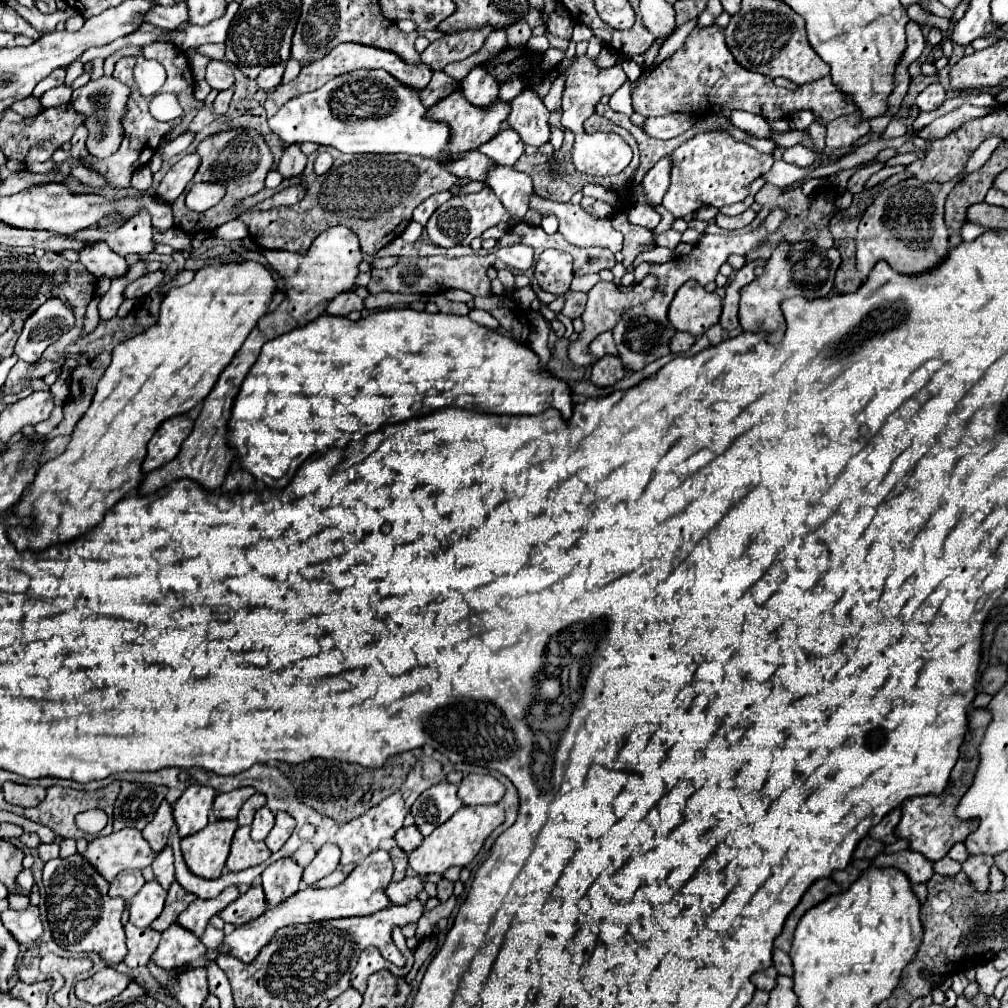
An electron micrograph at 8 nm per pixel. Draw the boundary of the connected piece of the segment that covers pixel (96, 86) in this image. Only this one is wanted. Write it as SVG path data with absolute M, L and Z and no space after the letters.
M102 75L98 81L90 81L88 85L80 87L72 93L72 107L80 115L84 115L84 125L88 129L88 141L96 145L96 147L86 147L90 155L102 159L102 157L108 157L118 151L120 139L124 135L120 121L124 117L124 107L128 107L130 93L132 93L132 89L112 75L110 77Z

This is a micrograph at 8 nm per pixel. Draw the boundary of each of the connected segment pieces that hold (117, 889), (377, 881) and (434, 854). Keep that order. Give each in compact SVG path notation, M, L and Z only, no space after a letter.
M130 869L130 871L122 871L112 883L110 883L110 891L108 895L110 897L122 897L125 901L125 910L121 917L122 925L128 922L128 903L130 899L140 891L140 887L144 885L144 877L142 877L142 871L136 871L136 869Z
M374 851L368 855L362 863L356 865L356 869L348 875L348 879L336 887L330 889L318 889L318 887L306 887L300 889L296 895L288 897L284 903L276 907L268 907L258 919L234 929L230 935L224 935L224 941L218 949L206 949L204 959L196 959L196 963L182 965L178 969L170 969L172 975L176 975L182 969L196 969L196 967L206 967L208 961L216 961L220 955L232 955L240 959L242 963L252 963L256 955L262 951L264 945L270 943L274 933L282 927L288 925L308 925L308 923L318 923L318 921L328 921L328 919L340 919L340 917L356 917L356 915L370 915L380 909L386 909L390 905L390 899L386 897L384 889L388 887L392 879L392 861L388 851Z
M478 805L478 807L462 807L456 811L456 815L452 815L444 825L436 827L432 831L432 835L428 835L422 845L418 849L414 849L408 855L410 867L418 873L418 875L426 875L426 873L436 873L442 875L446 869L458 865L458 867L466 867L474 861L474 857L478 855L478 851L482 849L484 841L488 839L488 835L504 823L504 809L500 809L498 805Z

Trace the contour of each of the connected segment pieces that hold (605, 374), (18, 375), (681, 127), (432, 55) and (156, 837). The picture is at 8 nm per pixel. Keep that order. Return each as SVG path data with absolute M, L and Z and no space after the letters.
M606 355L602 359L598 359L598 363L592 367L592 383L596 387L612 387L616 385L622 377L626 375L622 361L618 357Z
M18 361L12 369L10 369L10 375L8 375L8 379L6 379L6 385L4 385L4 393L18 393L18 391L22 391L24 387L32 387L34 391L38 389L38 391L42 391L42 389L48 389L46 385L44 385L44 381L26 381L26 375L34 369L36 365L26 365L24 361Z
M672 113L666 117L648 117L642 125L644 133L654 139L674 139L694 125L694 117L686 113Z
M492 27L482 29L464 29L456 31L452 35L444 35L442 39L428 45L428 49L420 55L422 63L428 67L434 67L434 71L442 71L448 63L460 61L470 57L472 53L480 51L486 37L492 33Z
M164 801L164 803L158 807L154 819L142 829L142 835L144 835L144 839L150 843L150 847L152 847L154 853L160 853L160 851L168 845L168 835L170 835L172 825L174 825L172 807Z

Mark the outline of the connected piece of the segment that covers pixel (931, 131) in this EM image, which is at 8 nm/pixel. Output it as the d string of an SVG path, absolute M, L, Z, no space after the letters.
M994 101L990 107L974 107L974 105L970 105L970 103L964 103L964 105L960 105L958 109L942 115L942 117L938 117L938 119L934 119L928 127L920 129L920 131L918 131L918 137L926 139L926 141L942 139L942 137L946 137L948 133L960 129L966 121L986 117L986 115L990 115L990 113L992 113L994 109L998 109L998 107L1000 107L998 101Z

